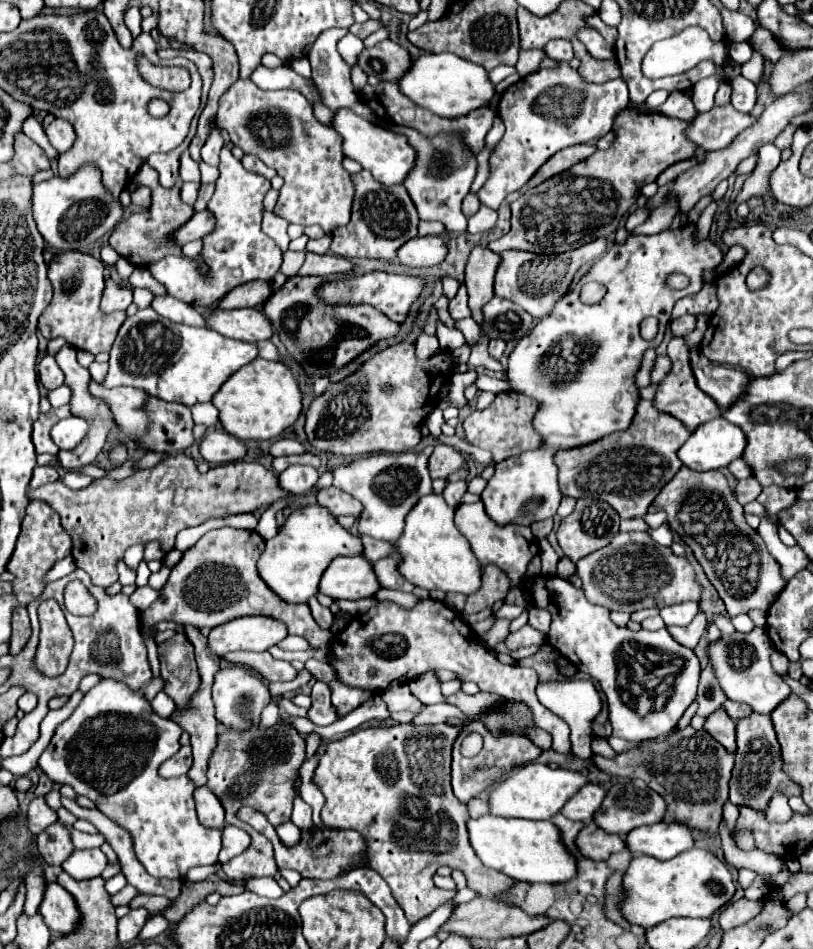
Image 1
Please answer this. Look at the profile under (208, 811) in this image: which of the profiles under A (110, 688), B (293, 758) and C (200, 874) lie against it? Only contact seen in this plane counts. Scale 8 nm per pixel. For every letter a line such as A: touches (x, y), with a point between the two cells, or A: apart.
A: touches (197, 814)
B: touches (219, 800)
C: apart

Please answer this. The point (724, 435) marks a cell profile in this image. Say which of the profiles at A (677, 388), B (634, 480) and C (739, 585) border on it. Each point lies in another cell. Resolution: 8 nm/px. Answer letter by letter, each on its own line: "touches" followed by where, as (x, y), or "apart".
A: touches (707, 421)
B: touches (679, 449)
C: touches (698, 470)

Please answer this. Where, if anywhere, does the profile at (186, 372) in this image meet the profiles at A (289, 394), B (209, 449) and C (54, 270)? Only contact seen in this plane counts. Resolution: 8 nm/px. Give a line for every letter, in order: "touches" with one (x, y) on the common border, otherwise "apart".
A: touches (231, 375)
B: apart
C: touches (117, 333)

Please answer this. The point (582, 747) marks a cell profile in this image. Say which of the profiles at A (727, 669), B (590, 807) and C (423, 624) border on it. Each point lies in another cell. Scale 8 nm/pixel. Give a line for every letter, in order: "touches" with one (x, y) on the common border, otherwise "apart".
A: apart
B: apart
C: touches (555, 714)

